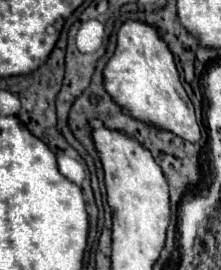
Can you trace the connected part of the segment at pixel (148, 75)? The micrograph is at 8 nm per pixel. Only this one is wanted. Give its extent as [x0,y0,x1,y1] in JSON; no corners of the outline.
[104,20,200,142]

